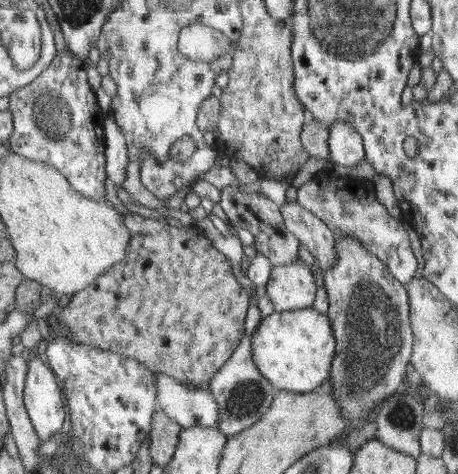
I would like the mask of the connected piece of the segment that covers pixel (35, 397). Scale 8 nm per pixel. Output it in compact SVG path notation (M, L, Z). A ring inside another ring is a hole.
M34 352L29 354L25 403L40 441L51 441L67 421L65 395L54 369Z

